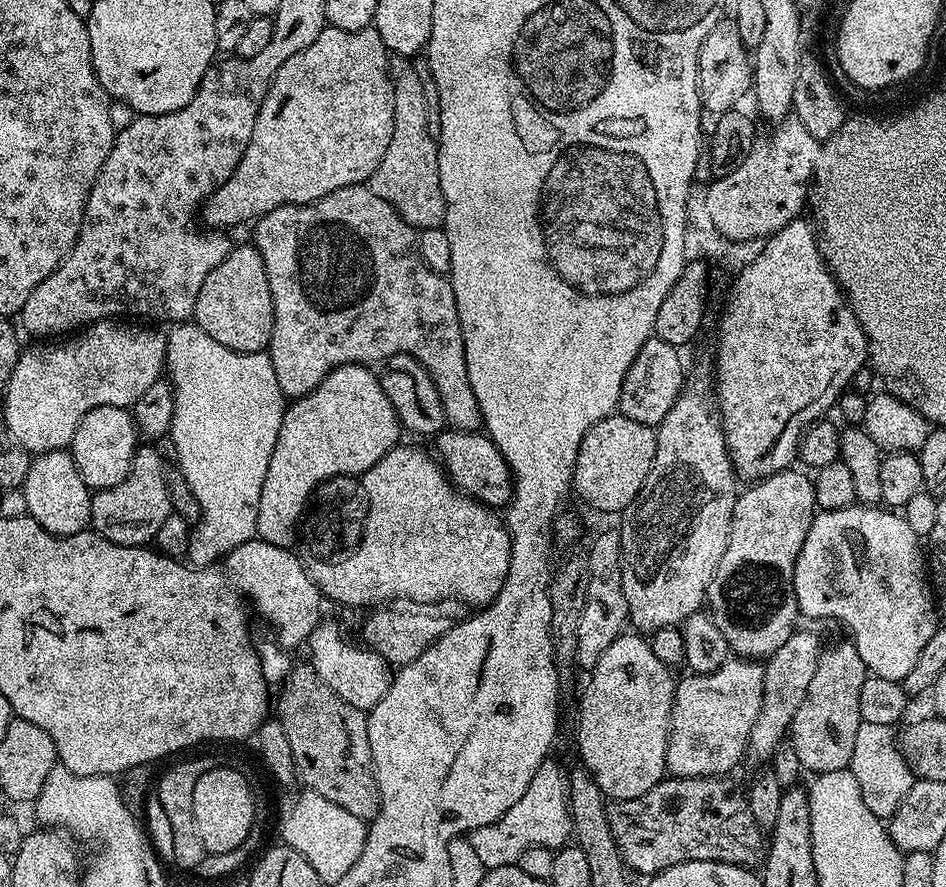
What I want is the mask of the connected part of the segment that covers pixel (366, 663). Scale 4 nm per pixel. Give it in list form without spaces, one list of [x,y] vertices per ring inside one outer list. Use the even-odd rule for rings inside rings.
[[[323,619],[316,624],[306,641],[310,650],[308,658],[319,680],[338,694],[344,702],[363,712],[369,712],[385,697],[392,684],[394,670],[388,660],[369,648],[356,648],[342,639],[340,626],[334,620]]]

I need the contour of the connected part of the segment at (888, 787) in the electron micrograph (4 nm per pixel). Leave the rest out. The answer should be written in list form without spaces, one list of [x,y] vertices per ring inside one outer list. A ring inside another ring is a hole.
[[[861,721],[848,770],[858,781],[866,808],[883,820],[891,819],[902,798],[909,793],[916,781],[900,752],[895,729],[882,723]]]

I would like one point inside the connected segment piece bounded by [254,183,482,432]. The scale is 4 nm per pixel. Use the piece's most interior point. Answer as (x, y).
(349, 285)

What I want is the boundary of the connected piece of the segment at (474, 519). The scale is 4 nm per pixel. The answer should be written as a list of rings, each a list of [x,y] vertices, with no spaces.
[[[407,442],[392,448],[370,470],[366,470],[361,476],[338,476],[331,480],[323,480],[316,487],[310,497],[310,503],[306,508],[306,515],[298,528],[298,555],[304,563],[304,569],[308,577],[316,584],[321,597],[333,600],[336,604],[345,604],[348,608],[368,608],[384,606],[389,602],[404,602],[400,600],[413,600],[416,606],[436,606],[439,600],[461,600],[464,604],[476,604],[472,606],[487,606],[502,590],[502,582],[506,582],[506,574],[510,570],[510,556],[512,554],[512,539],[508,537],[508,530],[503,519],[500,520],[495,511],[479,504],[471,496],[465,496],[455,487],[449,479],[447,472],[442,467],[439,459],[427,456],[420,448],[415,448]]]

